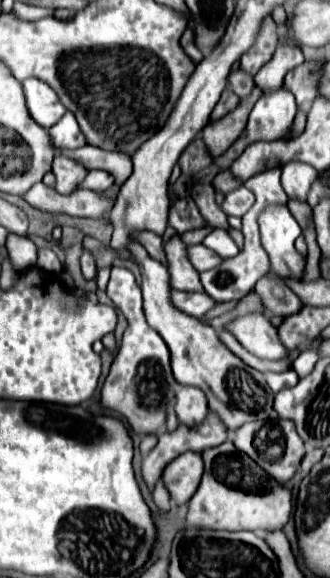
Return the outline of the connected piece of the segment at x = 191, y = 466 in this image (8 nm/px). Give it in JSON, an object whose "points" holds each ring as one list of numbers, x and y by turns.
{"points":[[184,452,164,468,162,480,176,506,186,504,194,496,202,478,202,470,204,462,198,452]]}

